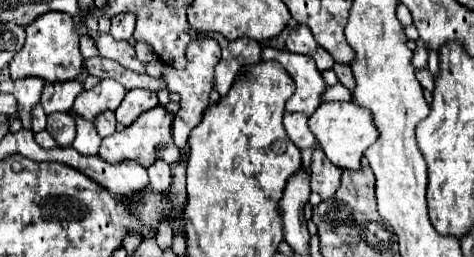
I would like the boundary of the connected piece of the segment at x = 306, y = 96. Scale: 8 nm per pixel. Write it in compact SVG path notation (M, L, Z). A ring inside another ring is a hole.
M262 47L262 59L276 59L282 63L282 67L292 75L296 81L296 91L286 103L286 111L294 113L306 113L312 115L318 105L322 103L322 93L326 89L326 83L316 69L316 63L312 57L288 53L274 47Z

